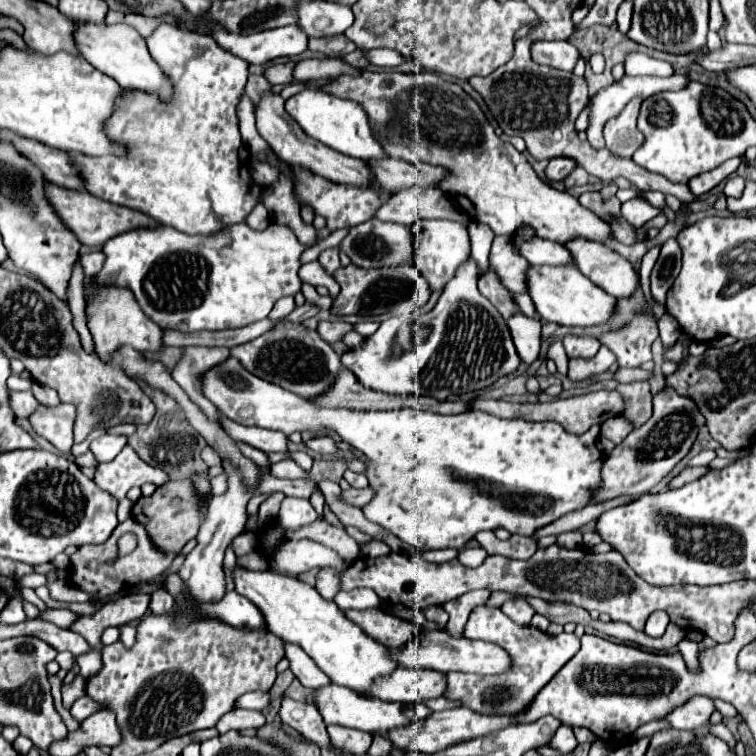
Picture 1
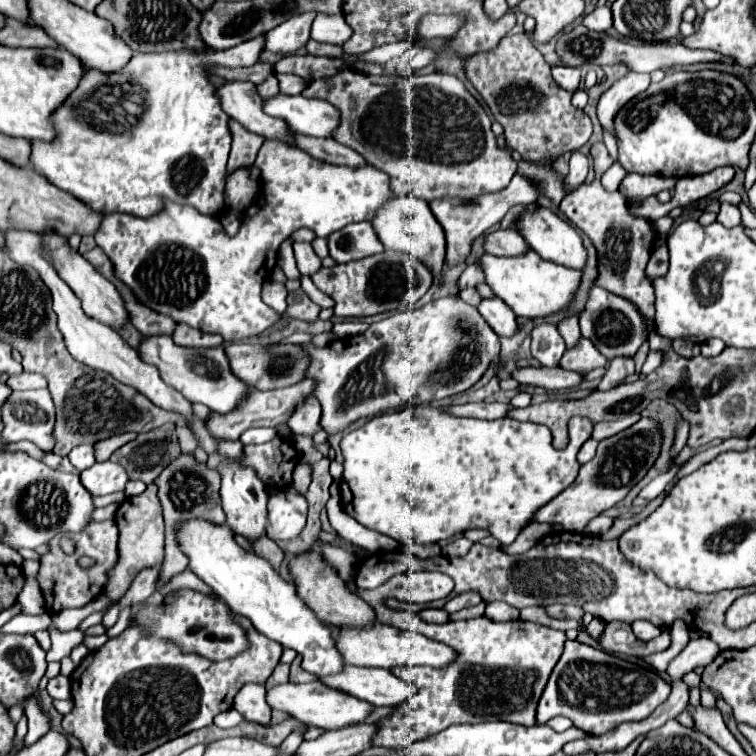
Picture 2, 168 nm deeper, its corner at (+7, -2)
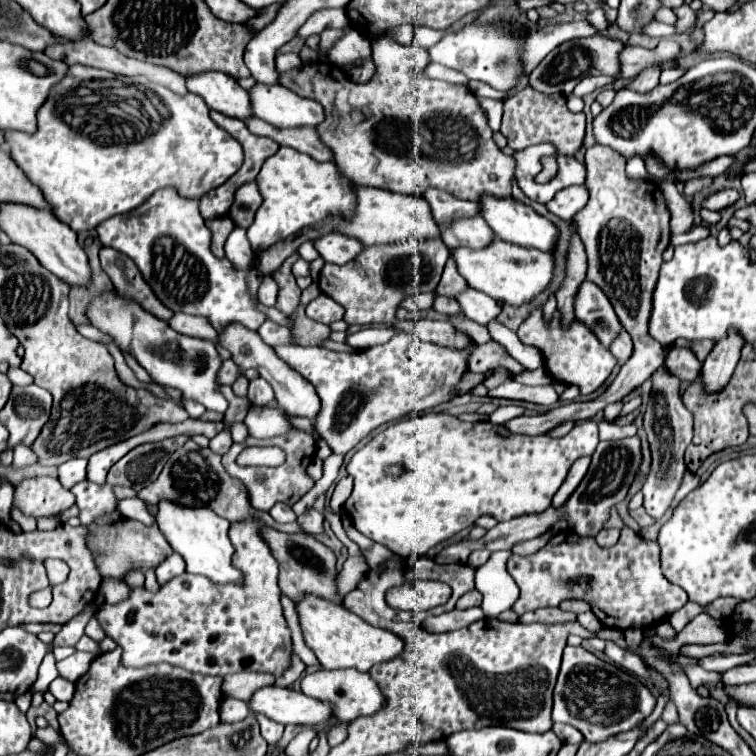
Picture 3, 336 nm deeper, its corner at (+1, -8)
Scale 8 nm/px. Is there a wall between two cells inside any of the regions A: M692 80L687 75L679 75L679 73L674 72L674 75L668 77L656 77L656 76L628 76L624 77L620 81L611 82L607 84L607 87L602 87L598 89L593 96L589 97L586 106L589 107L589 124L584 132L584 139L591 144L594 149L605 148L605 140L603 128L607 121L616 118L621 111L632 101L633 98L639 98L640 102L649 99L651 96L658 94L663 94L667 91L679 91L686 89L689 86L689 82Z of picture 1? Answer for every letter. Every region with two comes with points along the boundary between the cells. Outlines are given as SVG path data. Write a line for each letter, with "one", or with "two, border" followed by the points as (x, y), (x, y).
A: one

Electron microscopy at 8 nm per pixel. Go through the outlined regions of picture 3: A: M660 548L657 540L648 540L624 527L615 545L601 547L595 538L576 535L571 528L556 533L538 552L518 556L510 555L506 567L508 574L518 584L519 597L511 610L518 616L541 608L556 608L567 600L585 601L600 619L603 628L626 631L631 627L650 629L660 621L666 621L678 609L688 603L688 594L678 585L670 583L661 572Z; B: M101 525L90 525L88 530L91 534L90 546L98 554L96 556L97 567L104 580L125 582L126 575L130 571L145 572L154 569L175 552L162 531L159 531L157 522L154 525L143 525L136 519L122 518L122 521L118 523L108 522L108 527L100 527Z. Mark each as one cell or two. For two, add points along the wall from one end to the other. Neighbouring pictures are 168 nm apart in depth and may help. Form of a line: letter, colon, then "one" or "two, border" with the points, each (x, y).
A: one
B: one

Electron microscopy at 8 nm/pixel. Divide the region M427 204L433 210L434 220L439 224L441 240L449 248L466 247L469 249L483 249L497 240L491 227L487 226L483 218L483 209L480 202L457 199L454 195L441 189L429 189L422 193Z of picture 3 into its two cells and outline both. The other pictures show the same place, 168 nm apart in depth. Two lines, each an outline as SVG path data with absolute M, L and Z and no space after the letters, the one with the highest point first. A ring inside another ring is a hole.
M429 189L422 193L427 204L433 210L434 220L439 226L457 219L483 217L480 202L457 199L441 189Z
M483 217L457 219L439 226L439 229L442 242L454 249L483 249L497 240L496 234L487 226Z

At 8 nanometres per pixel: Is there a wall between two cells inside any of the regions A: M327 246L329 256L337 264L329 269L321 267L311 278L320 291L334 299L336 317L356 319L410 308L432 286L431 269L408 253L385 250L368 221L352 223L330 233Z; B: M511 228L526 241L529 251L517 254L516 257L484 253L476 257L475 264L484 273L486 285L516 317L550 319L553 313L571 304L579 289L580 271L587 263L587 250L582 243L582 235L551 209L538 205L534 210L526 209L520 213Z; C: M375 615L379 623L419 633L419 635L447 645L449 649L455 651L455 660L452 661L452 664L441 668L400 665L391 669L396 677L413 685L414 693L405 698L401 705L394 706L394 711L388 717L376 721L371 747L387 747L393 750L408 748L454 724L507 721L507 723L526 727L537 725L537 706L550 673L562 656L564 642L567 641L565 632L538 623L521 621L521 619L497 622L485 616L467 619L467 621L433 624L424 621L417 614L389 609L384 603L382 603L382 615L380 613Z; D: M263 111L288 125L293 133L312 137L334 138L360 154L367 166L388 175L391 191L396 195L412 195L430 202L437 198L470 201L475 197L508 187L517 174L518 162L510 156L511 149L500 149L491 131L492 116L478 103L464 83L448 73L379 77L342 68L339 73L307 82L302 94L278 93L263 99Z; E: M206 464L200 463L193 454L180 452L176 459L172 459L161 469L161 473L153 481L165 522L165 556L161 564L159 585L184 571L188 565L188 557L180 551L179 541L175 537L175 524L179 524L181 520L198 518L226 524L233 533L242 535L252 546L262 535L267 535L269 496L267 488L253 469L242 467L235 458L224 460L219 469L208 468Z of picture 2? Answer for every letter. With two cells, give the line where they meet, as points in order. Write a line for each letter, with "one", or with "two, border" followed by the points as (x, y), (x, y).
A: two, border (385, 250), (361, 257), (337, 264)
B: two, border (529, 249), (531, 248), (545, 259), (579, 271)
C: one
D: two, border (301, 95), (322, 98), (338, 110), (339, 122), (333, 130), (332, 137)
E: two, border (218, 469), (220, 476), (220, 488), (218, 491), (225, 523)

